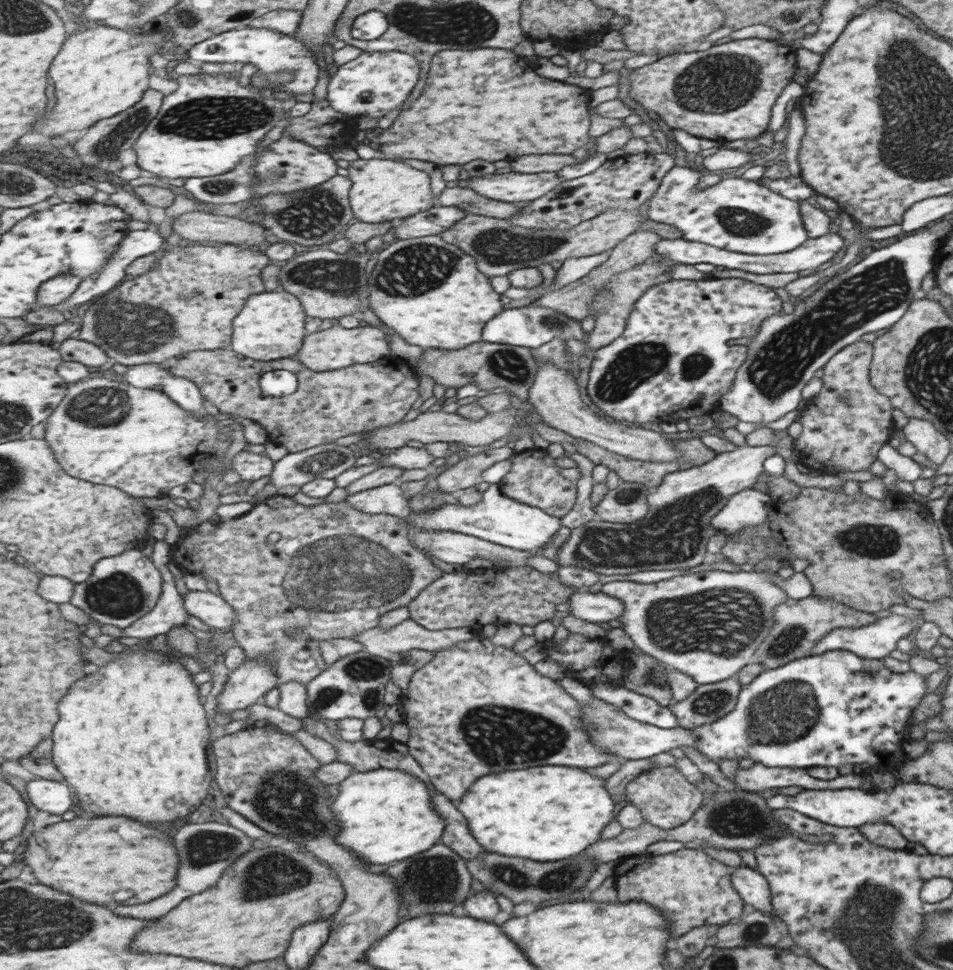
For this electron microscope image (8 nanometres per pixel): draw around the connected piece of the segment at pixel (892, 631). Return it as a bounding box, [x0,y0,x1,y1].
[809,609,923,659]

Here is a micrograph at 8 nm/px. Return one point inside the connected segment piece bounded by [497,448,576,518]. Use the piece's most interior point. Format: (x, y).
(555, 497)

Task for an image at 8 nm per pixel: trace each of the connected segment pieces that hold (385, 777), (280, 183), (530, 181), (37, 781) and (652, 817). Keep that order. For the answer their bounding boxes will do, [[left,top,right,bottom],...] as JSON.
[[333,769,445,866],[253,134,337,198],[467,171,560,203],[26,777,73,814],[624,766,703,830]]

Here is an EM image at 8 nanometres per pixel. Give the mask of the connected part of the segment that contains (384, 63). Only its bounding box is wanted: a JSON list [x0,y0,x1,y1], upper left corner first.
[327,51,419,120]

